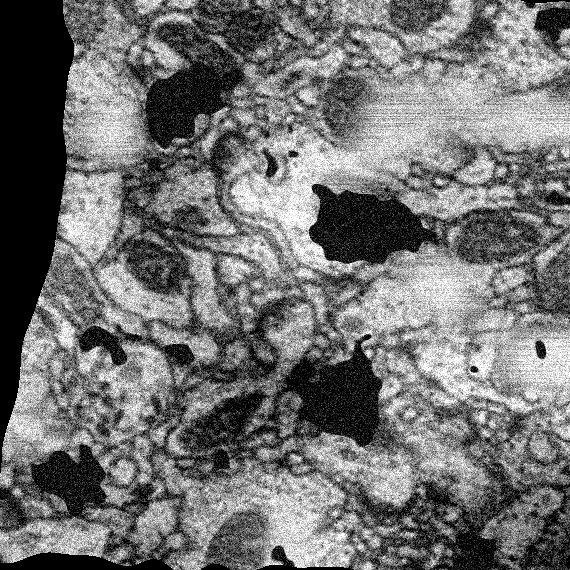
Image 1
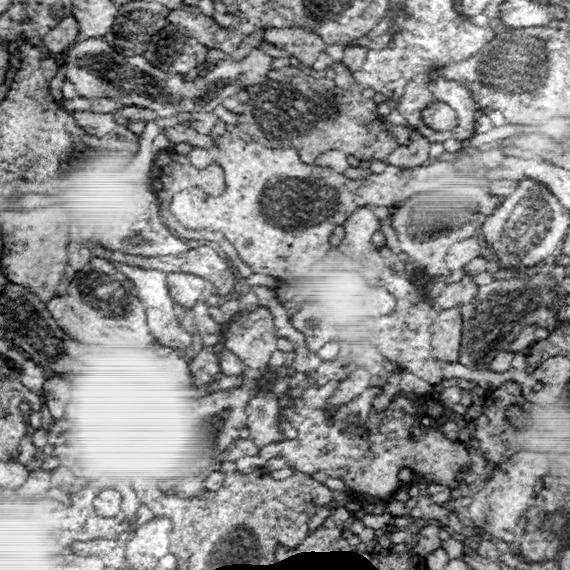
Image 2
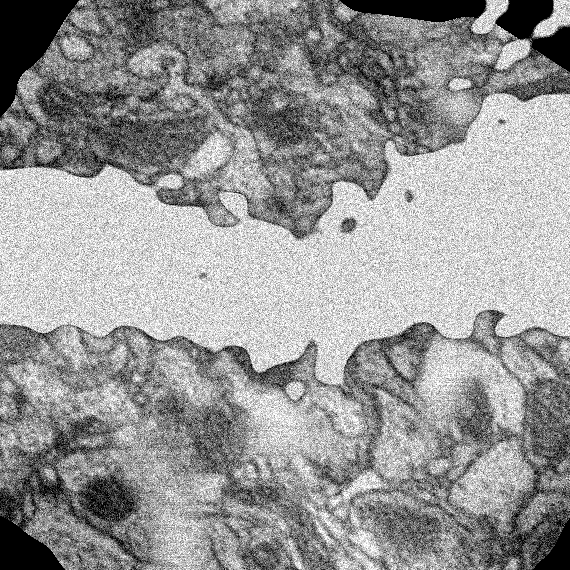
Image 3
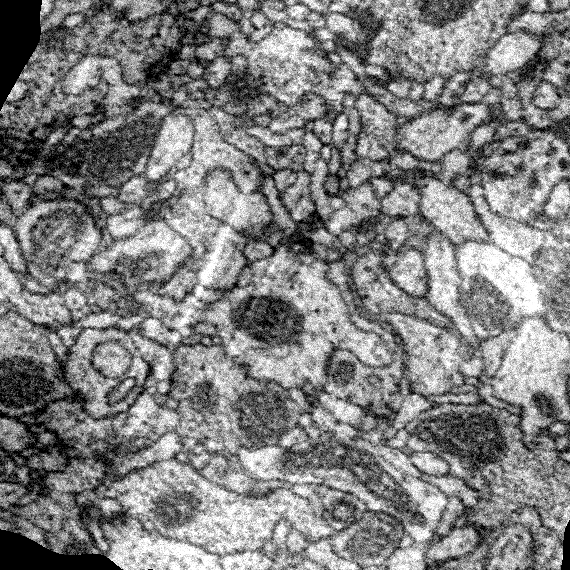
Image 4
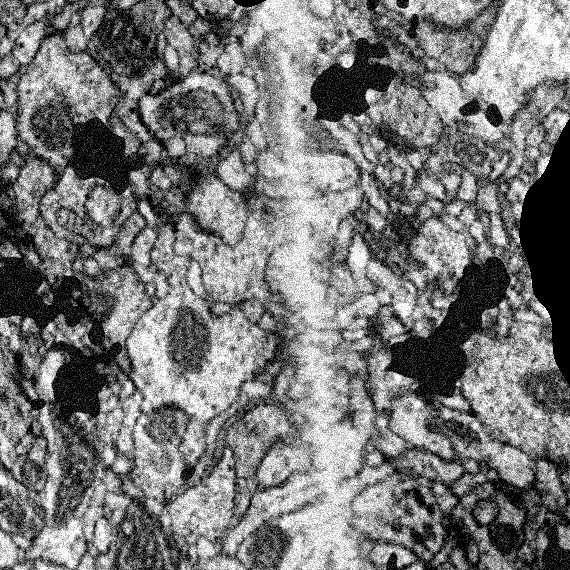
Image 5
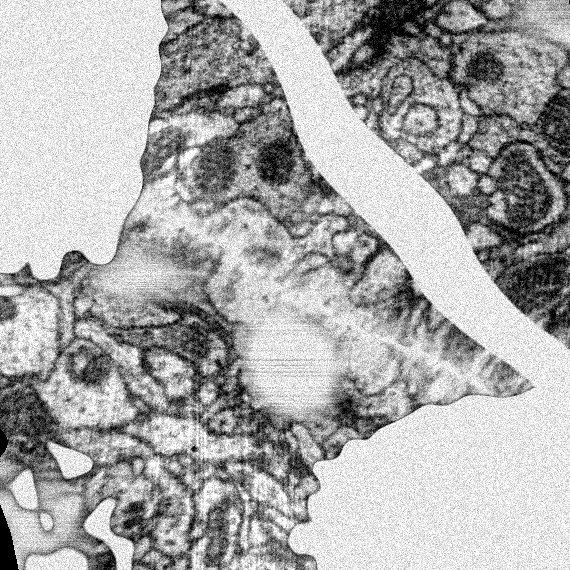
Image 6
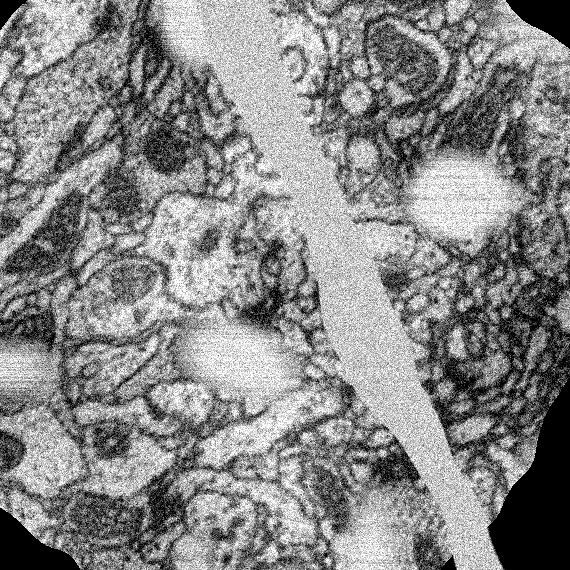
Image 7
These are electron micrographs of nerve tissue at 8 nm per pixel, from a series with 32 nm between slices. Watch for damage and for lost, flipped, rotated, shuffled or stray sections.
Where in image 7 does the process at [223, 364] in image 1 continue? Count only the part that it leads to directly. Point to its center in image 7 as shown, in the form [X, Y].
[254, 404]

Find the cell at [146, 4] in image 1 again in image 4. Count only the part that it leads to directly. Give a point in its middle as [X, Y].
[460, 541]

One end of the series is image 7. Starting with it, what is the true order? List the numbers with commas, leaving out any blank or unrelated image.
7, 6, 5, 4, 3, 2, 1

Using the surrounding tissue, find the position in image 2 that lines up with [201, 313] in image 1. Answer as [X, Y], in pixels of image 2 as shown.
[161, 335]

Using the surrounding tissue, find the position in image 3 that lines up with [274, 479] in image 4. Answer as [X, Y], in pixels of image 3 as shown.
[211, 504]

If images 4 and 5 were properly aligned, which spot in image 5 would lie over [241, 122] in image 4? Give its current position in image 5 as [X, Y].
[364, 232]

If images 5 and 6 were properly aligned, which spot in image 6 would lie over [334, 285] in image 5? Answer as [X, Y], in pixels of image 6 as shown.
[325, 418]

